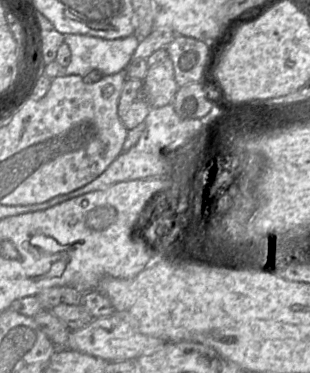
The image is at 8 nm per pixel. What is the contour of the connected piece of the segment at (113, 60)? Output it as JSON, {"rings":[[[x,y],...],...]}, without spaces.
{"rings":[[[65,34],[64,42],[70,48],[71,61],[67,67],[60,66],[58,76],[79,75],[83,77],[92,70],[99,70],[103,76],[116,74],[128,66],[140,40],[136,35],[108,40],[89,35]]]}

